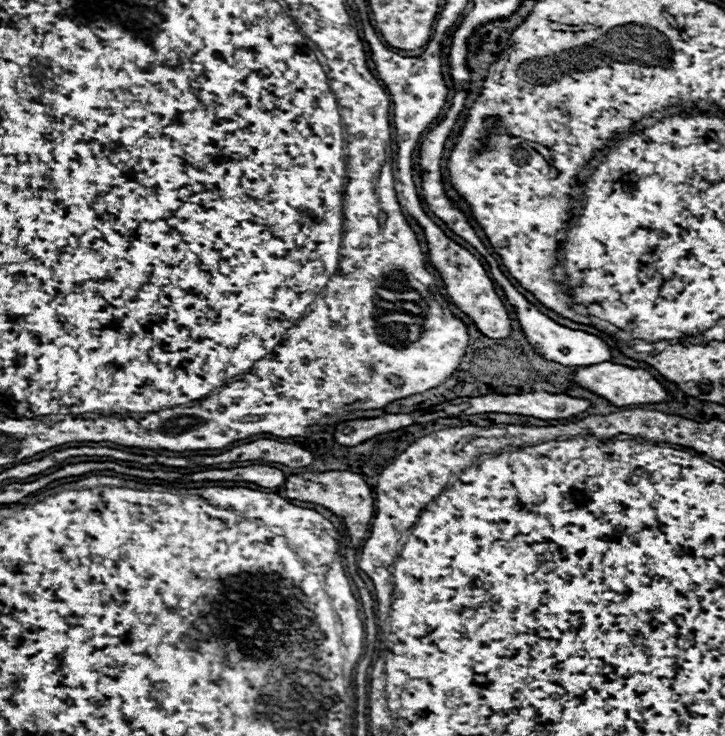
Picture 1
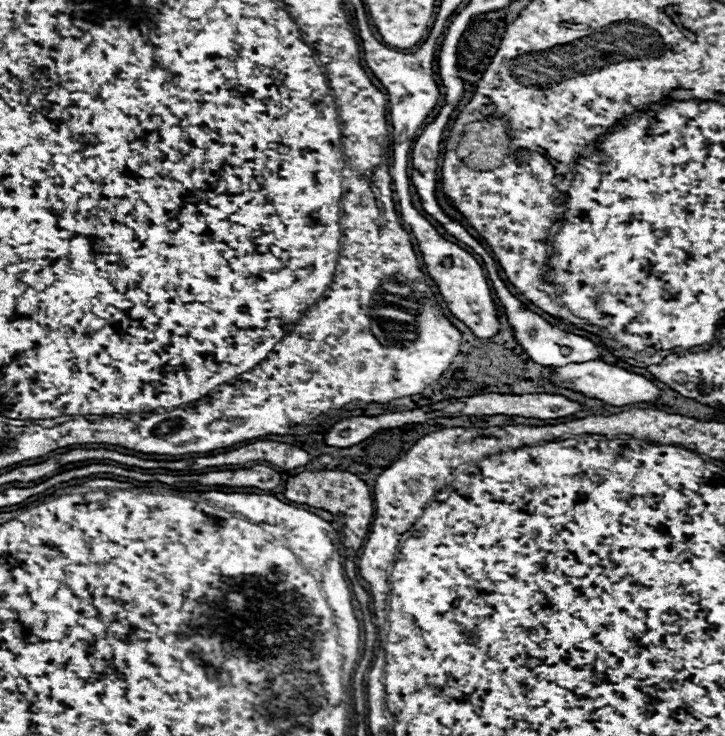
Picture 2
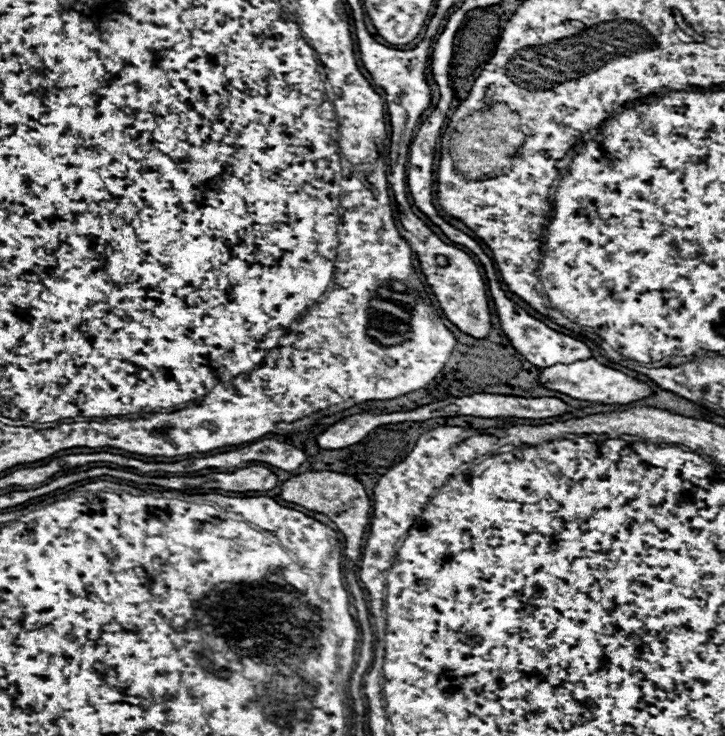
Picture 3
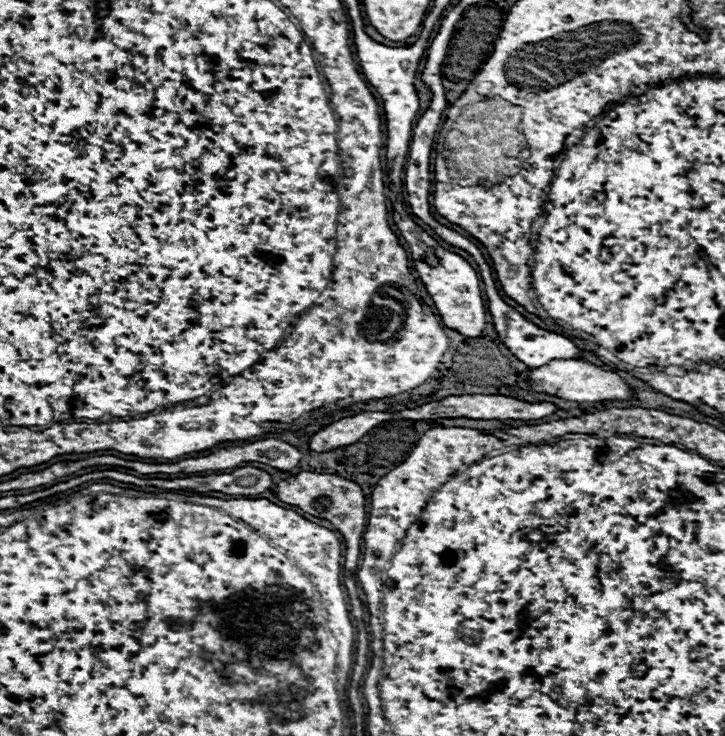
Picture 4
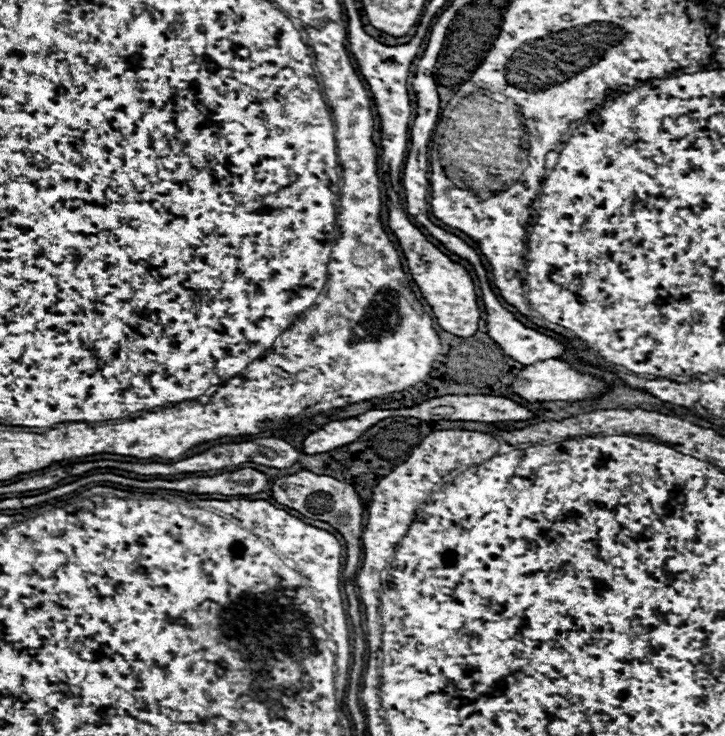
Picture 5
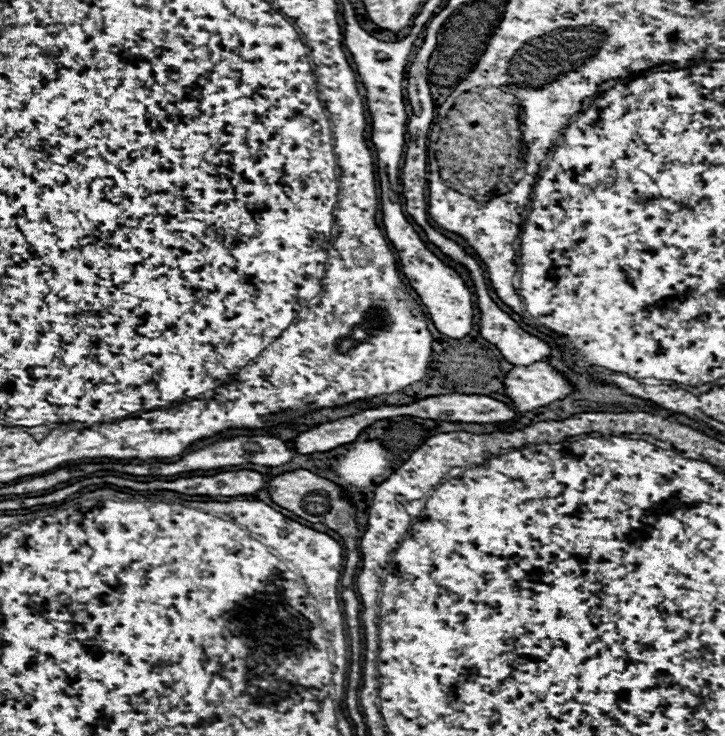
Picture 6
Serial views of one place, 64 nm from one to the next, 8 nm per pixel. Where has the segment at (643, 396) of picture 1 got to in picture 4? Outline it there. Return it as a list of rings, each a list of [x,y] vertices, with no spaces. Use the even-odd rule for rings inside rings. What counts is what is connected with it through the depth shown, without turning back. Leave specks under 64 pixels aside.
[[[552,360],[546,366],[534,368],[530,372],[530,390],[546,392],[572,402],[606,402],[606,400],[628,400],[634,394],[634,388],[626,384],[616,372],[602,370],[600,366],[584,360]]]

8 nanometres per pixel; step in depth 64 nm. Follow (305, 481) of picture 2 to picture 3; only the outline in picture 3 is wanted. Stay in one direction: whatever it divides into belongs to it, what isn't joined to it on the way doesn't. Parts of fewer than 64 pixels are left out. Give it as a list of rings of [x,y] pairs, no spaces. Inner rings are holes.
[[[328,470],[304,472],[304,474],[292,476],[290,480],[282,482],[280,496],[288,502],[300,504],[308,510],[322,512],[328,518],[332,518],[332,522],[340,528],[340,532],[346,538],[346,550],[344,550],[346,558],[356,562],[356,558],[360,556],[364,534],[368,530],[368,524],[370,524],[370,498],[368,498],[362,482],[358,482],[350,474],[340,474],[340,472],[328,472]]]

